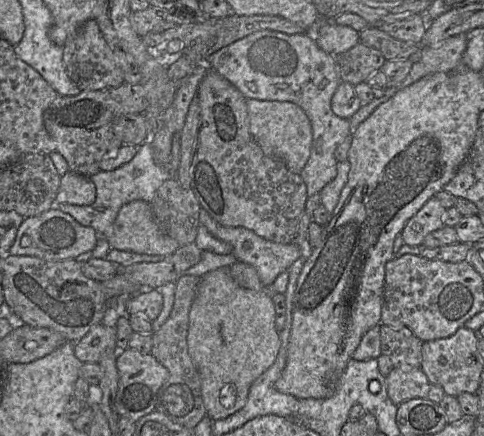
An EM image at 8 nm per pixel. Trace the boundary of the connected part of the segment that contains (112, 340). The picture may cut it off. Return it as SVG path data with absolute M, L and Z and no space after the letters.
M99 323L75 343L74 354L83 363L98 363L106 349L116 347L116 326Z

